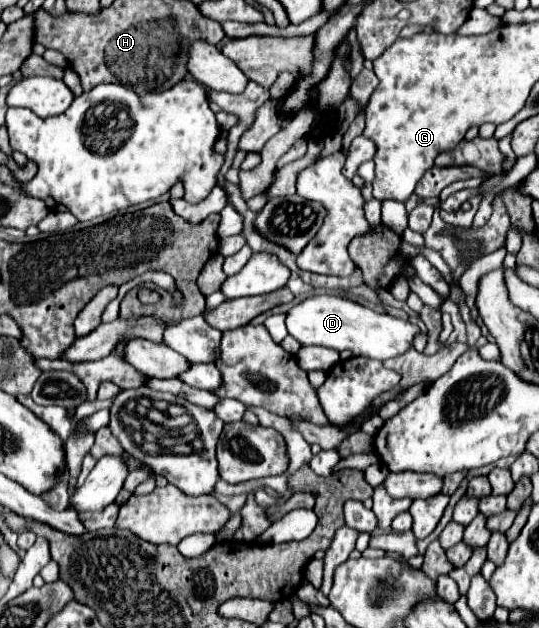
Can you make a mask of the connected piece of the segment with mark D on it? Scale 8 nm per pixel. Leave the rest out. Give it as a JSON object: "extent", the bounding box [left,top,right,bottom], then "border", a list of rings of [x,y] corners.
{"extent":[287,295,421,361],"border":[[[339,295],[309,297],[295,305],[287,313],[287,329],[301,345],[323,345],[337,351],[349,349],[353,355],[363,355],[377,361],[403,355],[409,351],[409,347],[413,347],[413,339],[421,333],[421,329],[409,321],[391,317],[387,313],[377,313]]]}

